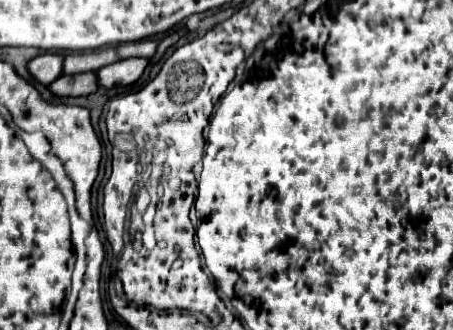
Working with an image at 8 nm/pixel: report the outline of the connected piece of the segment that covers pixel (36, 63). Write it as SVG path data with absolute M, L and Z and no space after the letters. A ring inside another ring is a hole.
M41 53L29 61L29 71L39 83L51 85L57 77L63 75L63 59L65 57L59 53Z

